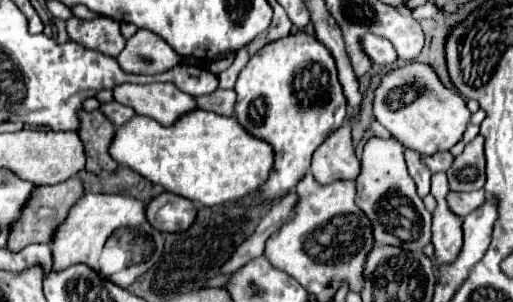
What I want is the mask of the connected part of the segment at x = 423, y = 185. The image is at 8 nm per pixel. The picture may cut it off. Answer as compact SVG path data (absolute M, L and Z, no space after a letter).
M405 150L405 162L407 162L407 168L409 168L411 178L417 184L419 196L425 198L429 194L429 178L431 178L429 168L421 162L421 156L417 152L413 152L413 150Z

